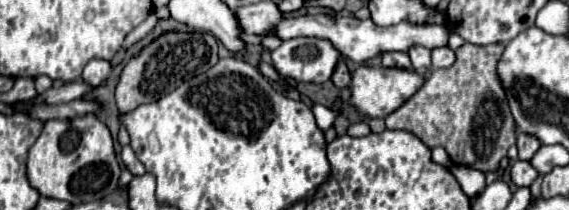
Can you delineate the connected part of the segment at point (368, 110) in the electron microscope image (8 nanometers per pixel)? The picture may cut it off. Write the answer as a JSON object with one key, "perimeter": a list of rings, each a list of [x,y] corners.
{"perimeter":[[[362,65],[352,75],[350,105],[358,113],[370,119],[384,119],[386,115],[394,113],[402,103],[406,103],[422,87],[422,83],[424,83],[424,77],[418,75],[414,69],[384,69],[384,67],[374,69],[374,67]]]}

